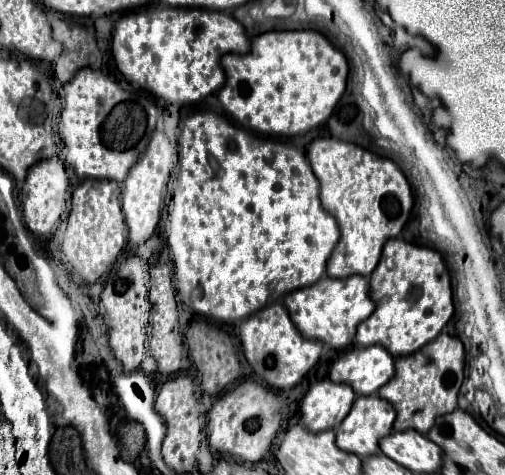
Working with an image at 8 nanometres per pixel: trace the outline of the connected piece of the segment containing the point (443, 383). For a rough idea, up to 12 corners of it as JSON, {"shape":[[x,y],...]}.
{"shape":[[443,331],[395,361],[379,389],[397,431],[457,407],[465,351]]}

